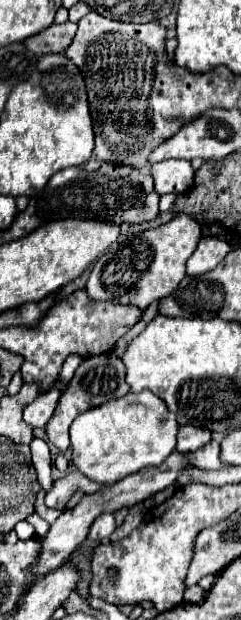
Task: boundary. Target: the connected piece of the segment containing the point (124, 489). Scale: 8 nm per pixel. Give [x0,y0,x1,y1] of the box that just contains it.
[29,453,189,577]

